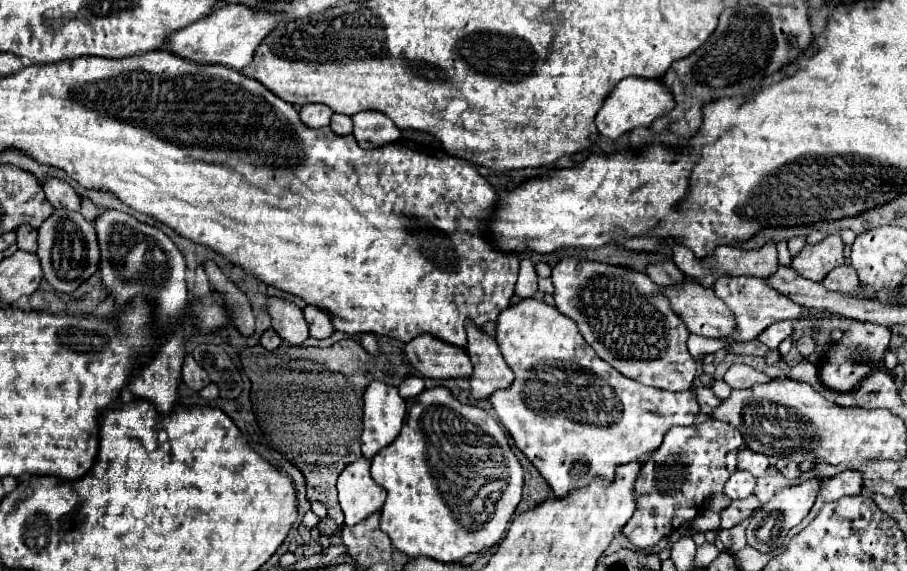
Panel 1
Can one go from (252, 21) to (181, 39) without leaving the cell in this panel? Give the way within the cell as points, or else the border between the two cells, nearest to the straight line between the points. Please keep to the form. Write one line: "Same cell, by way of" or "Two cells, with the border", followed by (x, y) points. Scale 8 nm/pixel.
Same cell, by way of (216, 46), (201, 31)

